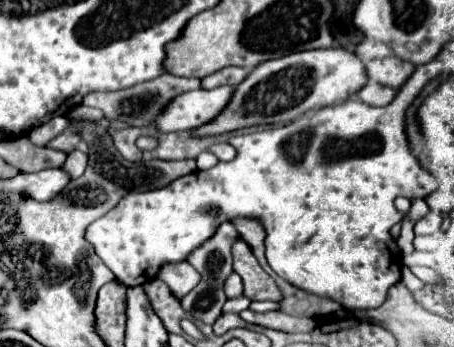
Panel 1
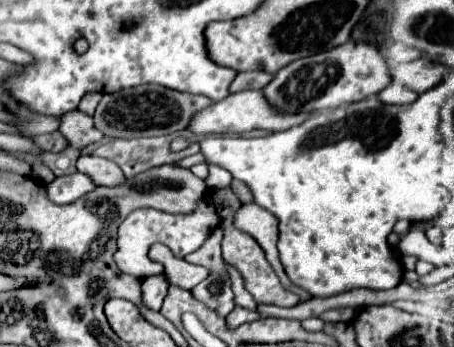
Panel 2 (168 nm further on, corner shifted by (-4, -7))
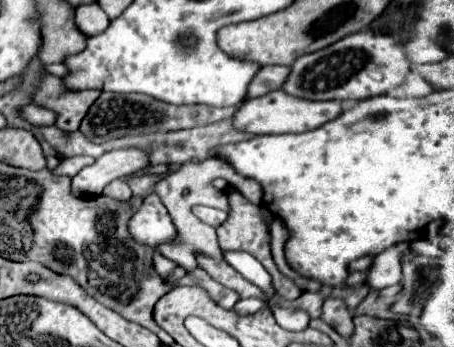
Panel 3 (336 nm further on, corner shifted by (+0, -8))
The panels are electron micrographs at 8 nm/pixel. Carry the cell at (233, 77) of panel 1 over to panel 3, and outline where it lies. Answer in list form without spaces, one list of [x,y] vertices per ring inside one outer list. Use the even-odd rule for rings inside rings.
[[[263,66],[259,68],[259,72],[255,74],[255,78],[251,80],[249,88],[247,88],[247,98],[255,98],[255,96],[263,96],[271,90],[279,90],[283,86],[283,80],[287,78],[289,66]]]

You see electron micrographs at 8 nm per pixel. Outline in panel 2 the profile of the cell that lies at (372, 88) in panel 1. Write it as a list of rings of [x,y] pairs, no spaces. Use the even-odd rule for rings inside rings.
[[[389,83],[381,93],[379,93],[379,99],[383,103],[391,103],[391,105],[407,105],[415,99],[417,95],[413,91],[409,91],[407,87],[399,85],[399,83]]]

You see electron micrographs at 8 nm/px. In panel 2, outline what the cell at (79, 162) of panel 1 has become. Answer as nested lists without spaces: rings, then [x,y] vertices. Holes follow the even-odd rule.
[[[81,155],[77,159],[77,169],[81,173],[87,173],[97,185],[103,187],[117,187],[119,183],[125,183],[125,175],[115,163],[95,155]]]

